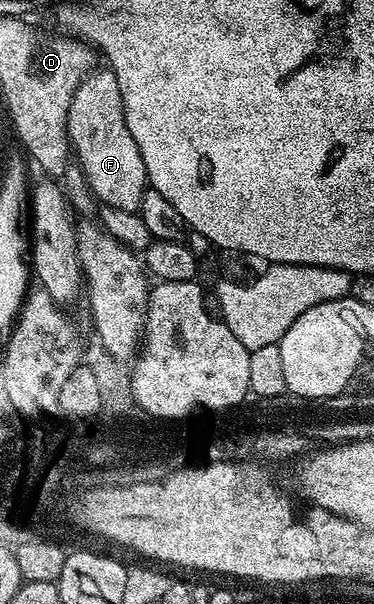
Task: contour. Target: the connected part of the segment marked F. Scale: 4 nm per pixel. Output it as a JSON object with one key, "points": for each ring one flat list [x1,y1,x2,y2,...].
{"points":[[111,70,96,71,89,71,70,102,68,138,95,199,119,210,135,212,149,187,146,166,142,162,138,142,134,142,134,134,130,134,126,126,118,78]]}

